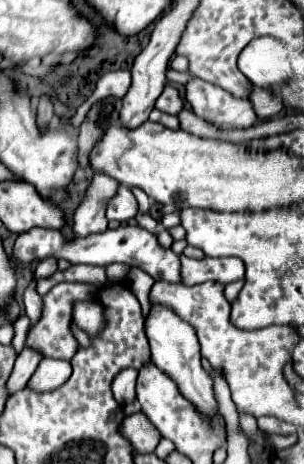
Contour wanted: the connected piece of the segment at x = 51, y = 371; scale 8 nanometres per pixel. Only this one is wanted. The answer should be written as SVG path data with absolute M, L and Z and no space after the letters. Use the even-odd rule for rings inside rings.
M43 359L39 361L35 373L31 375L27 387L33 391L53 391L61 387L71 375L71 363L59 359Z

